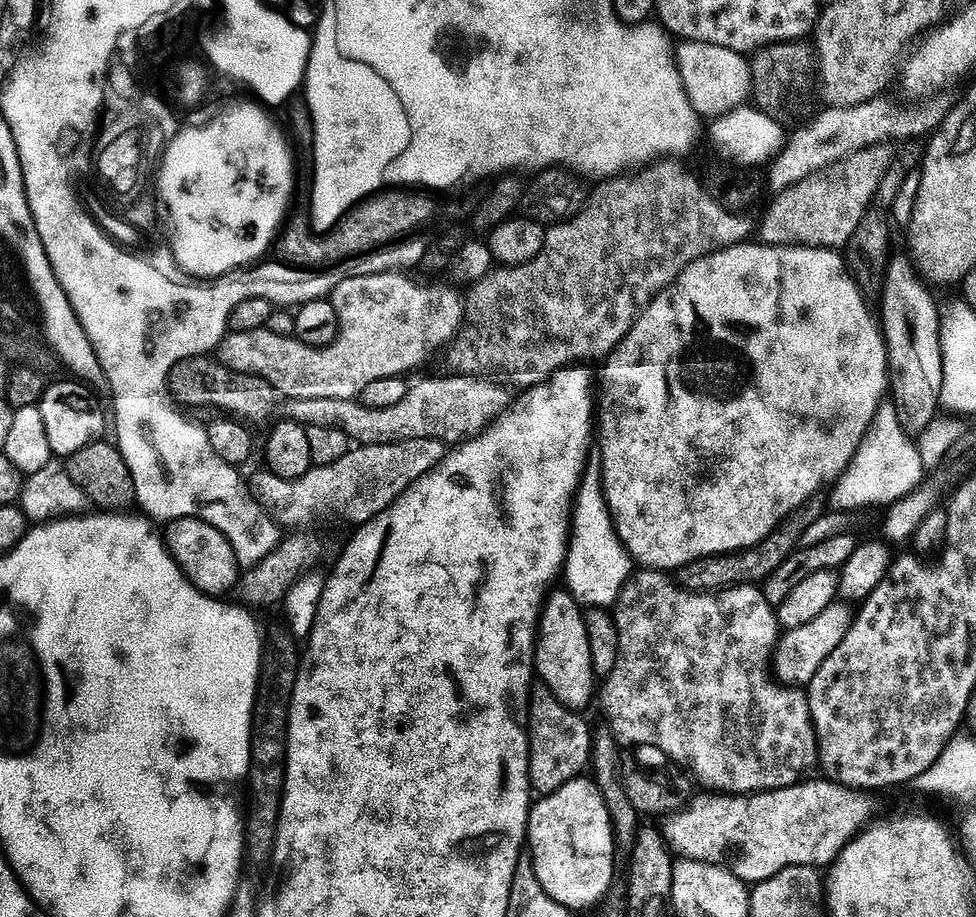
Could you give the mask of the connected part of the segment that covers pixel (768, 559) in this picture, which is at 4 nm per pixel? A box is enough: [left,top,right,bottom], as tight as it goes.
[678,498,825,592]

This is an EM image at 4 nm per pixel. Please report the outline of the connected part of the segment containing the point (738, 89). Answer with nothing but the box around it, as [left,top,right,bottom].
[676,40,752,120]

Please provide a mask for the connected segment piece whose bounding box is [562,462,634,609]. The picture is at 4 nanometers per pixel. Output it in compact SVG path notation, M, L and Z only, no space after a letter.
M592 462L585 467L584 477L580 479L580 490L574 497L574 511L570 525L570 539L568 541L568 559L562 569L563 579L568 579L567 591L579 601L581 605L589 604L592 608L611 609L615 605L625 581L633 575L634 561L625 550L624 544L618 538L616 527L612 524L612 515L604 497L604 483L600 473L599 463Z

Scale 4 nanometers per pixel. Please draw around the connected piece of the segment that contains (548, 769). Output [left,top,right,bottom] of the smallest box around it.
[526,688,593,794]

